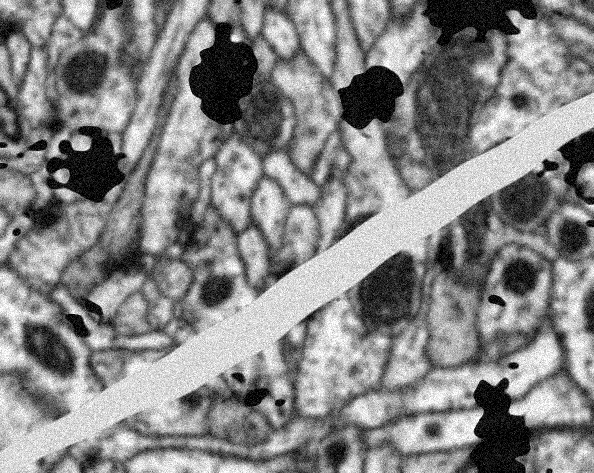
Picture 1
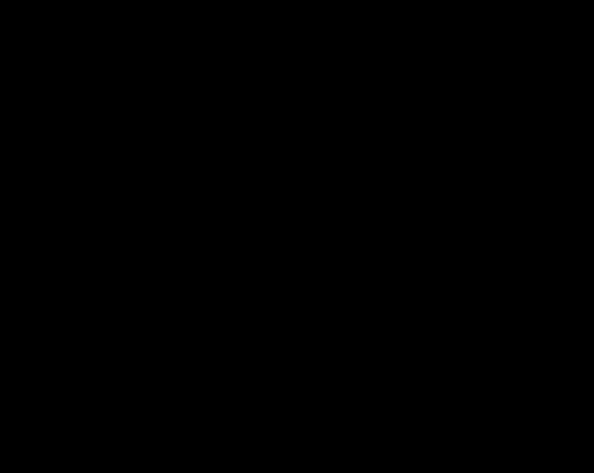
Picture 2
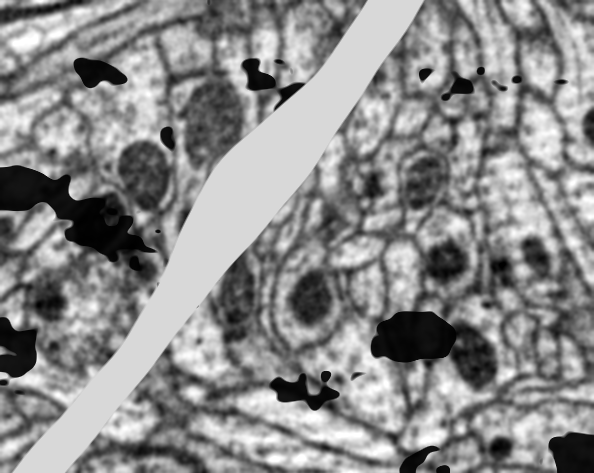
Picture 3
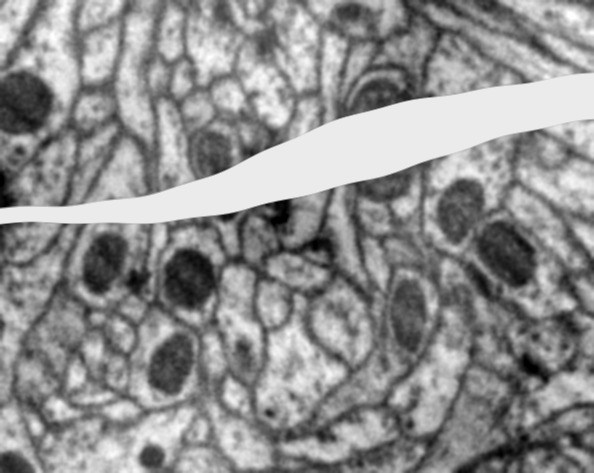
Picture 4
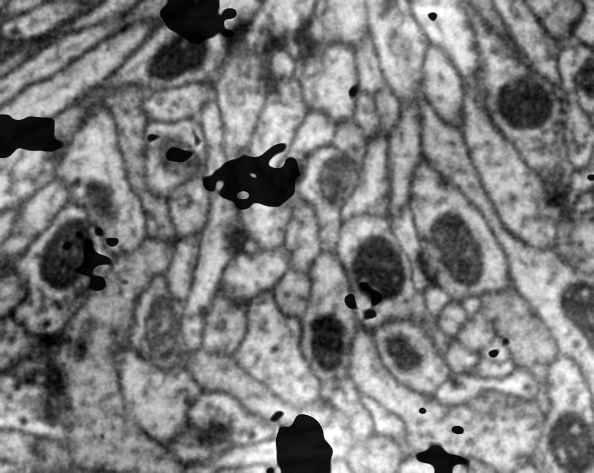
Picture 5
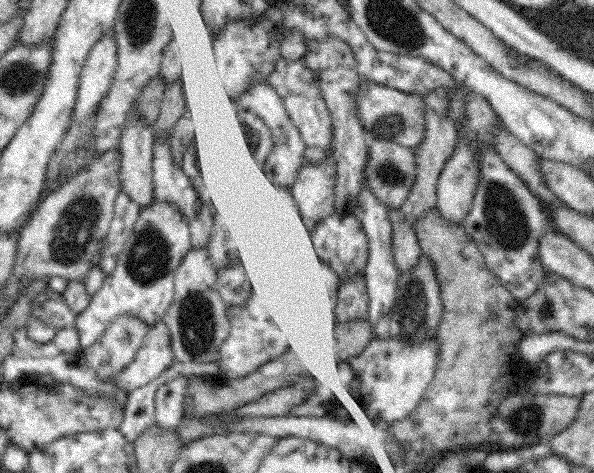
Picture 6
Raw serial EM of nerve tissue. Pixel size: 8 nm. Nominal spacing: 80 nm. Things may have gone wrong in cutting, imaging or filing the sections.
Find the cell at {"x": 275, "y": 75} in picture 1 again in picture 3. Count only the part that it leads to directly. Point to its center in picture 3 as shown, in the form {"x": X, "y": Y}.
{"x": 385, "y": 216}

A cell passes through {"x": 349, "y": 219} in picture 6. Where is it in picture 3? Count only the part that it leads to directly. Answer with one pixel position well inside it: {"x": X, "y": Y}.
{"x": 357, "y": 250}

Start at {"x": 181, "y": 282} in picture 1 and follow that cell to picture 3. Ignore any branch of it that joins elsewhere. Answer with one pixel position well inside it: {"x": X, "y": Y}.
{"x": 521, "y": 329}

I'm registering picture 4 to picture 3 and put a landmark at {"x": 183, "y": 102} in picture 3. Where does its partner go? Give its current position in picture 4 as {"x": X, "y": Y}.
{"x": 410, "y": 84}

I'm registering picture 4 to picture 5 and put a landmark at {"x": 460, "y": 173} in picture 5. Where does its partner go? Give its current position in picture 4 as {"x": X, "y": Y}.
{"x": 90, "y": 170}

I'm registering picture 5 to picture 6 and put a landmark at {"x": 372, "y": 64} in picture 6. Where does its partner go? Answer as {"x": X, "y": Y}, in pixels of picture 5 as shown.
{"x": 205, "y": 100}

